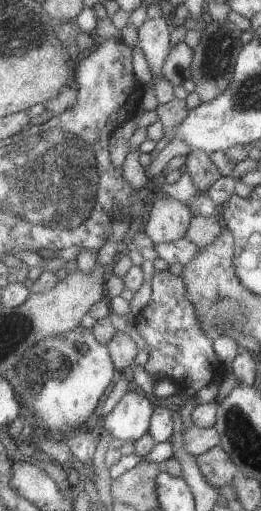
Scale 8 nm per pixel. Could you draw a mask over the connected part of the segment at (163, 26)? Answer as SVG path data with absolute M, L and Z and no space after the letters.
M147 18L137 28L138 47L142 51L152 77L160 74L162 64L171 50L172 42L169 34L172 31L170 24L164 18Z

